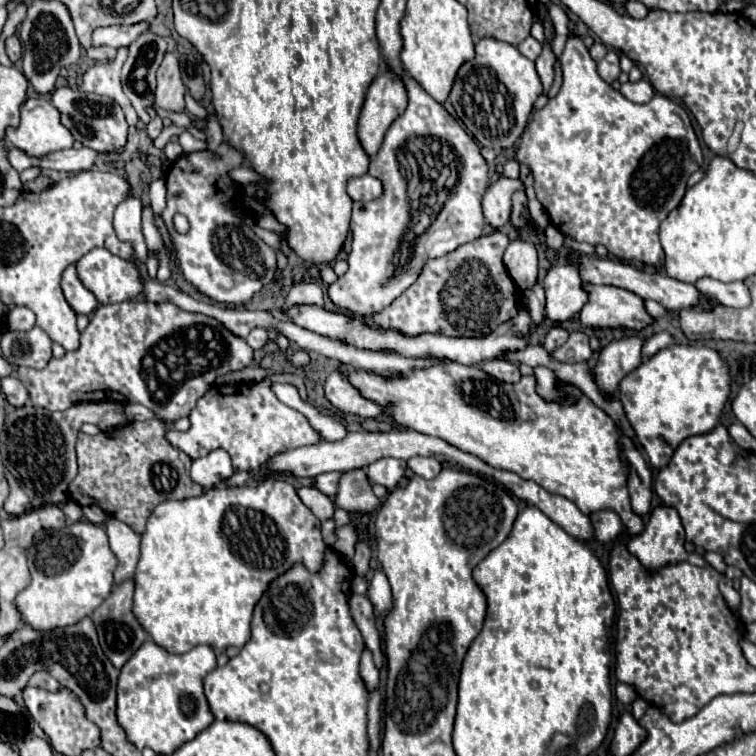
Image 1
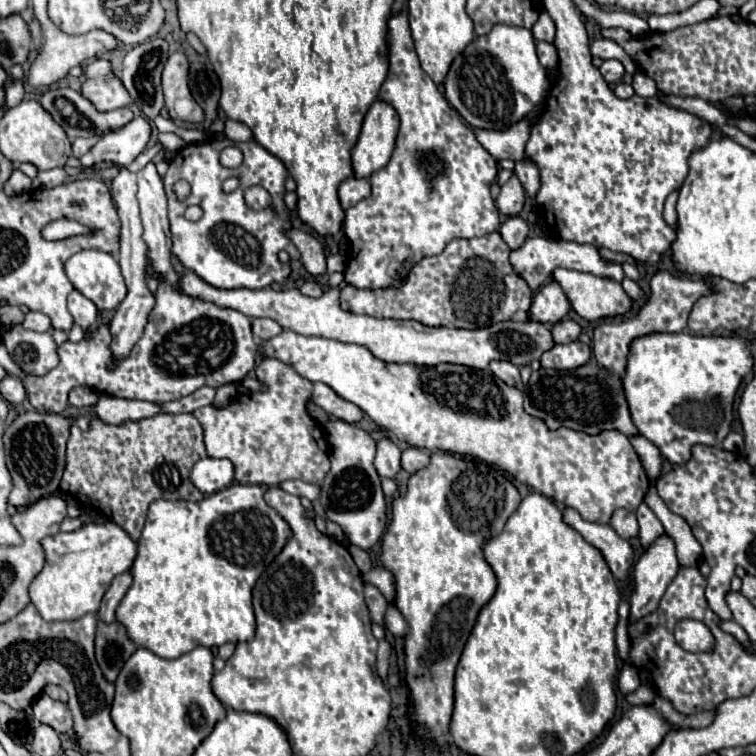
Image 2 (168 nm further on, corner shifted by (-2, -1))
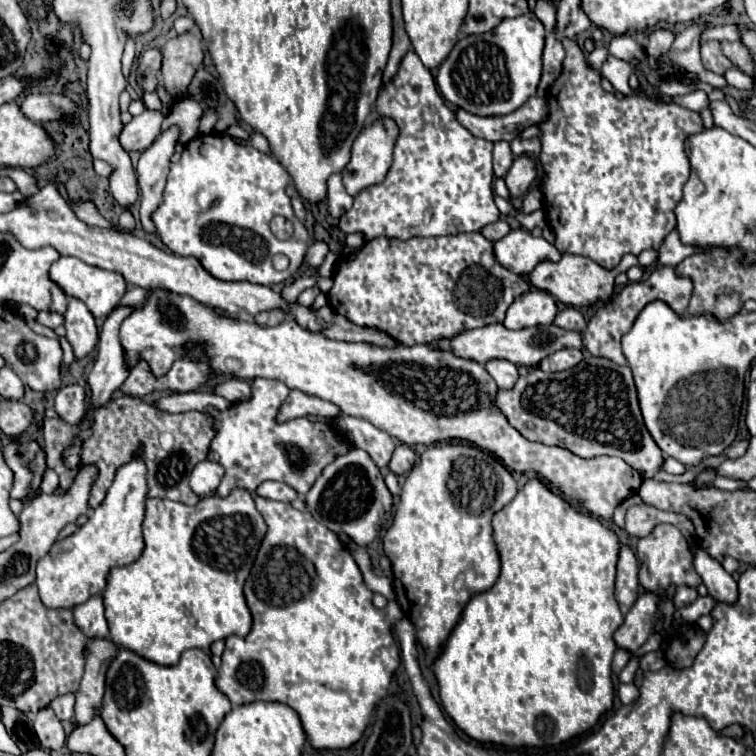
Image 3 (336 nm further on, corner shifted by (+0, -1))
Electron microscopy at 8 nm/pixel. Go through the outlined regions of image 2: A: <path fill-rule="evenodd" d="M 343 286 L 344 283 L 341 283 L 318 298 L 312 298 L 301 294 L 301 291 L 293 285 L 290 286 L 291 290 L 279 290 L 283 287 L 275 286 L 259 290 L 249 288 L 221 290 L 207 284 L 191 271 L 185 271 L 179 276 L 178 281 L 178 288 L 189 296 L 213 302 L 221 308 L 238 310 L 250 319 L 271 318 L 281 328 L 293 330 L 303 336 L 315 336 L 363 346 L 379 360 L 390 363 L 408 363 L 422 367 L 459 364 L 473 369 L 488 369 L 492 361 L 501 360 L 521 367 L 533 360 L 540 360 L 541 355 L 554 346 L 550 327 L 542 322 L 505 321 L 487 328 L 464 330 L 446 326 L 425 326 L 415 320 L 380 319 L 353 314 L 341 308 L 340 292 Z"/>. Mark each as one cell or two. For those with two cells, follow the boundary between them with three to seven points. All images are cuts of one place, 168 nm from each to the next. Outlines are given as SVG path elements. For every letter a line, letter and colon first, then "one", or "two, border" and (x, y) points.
A: one

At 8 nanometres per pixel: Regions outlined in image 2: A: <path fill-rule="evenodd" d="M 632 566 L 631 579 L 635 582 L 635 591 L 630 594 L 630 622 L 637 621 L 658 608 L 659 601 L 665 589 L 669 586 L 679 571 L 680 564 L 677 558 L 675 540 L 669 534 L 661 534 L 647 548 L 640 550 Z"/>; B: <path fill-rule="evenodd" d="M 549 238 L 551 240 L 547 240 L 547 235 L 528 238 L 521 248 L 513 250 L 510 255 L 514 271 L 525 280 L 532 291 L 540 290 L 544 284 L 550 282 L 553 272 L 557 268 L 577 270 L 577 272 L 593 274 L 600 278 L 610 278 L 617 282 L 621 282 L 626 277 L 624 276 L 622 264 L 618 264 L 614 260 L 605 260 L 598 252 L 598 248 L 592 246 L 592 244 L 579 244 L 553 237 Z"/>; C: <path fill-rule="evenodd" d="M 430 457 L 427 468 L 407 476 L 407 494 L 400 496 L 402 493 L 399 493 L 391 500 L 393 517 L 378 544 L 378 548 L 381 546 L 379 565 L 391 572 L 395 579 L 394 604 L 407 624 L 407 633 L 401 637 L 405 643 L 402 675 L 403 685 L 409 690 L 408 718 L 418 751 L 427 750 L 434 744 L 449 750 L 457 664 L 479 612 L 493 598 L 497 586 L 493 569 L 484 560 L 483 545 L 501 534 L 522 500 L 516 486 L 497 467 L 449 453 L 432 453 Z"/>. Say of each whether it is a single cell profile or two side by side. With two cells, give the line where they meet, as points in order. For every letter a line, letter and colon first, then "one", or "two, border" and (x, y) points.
A: one
B: one
C: one

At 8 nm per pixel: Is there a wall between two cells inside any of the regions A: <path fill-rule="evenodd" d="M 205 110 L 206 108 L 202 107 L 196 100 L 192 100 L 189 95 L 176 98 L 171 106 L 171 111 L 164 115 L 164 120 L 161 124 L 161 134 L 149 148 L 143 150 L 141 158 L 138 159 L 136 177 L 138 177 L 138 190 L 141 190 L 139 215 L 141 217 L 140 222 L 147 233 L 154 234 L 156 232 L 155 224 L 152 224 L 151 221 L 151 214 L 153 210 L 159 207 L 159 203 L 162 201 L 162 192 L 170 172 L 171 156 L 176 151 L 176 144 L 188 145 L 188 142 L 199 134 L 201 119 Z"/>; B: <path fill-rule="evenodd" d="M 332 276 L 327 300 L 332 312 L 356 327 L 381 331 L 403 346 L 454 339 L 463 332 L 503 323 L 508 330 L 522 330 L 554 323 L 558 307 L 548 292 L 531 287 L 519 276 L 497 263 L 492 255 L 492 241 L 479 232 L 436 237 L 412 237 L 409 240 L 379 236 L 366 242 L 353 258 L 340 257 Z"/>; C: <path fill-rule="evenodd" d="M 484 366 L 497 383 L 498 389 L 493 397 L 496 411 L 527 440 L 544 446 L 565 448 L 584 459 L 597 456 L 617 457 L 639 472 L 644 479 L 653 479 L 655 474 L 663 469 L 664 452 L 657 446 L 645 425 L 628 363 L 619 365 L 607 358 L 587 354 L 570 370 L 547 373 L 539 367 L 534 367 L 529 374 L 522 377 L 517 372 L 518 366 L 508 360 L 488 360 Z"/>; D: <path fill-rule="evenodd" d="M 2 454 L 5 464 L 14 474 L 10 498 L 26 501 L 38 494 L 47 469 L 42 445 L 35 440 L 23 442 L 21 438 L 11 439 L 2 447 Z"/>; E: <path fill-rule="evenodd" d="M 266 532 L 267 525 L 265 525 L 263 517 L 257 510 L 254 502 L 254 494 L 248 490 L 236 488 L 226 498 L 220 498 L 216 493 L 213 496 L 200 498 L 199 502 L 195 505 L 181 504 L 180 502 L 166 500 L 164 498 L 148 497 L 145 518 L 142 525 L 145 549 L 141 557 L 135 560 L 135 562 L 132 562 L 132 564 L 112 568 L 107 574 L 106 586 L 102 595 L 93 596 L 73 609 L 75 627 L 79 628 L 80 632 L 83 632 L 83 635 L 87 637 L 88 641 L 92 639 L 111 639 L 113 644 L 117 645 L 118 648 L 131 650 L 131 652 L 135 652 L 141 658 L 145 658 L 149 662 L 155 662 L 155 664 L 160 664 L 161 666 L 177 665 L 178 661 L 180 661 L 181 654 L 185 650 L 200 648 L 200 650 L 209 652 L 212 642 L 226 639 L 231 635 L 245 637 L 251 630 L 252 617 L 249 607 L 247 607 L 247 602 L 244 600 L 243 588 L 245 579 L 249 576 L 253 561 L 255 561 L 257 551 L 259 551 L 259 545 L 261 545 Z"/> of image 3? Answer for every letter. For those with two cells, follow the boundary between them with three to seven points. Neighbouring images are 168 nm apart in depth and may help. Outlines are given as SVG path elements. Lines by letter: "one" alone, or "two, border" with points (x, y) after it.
A: two, border (162, 131), (175, 124), (180, 130), (178, 142)
B: two, border (531, 287), (506, 309), (505, 315), (501, 320), (502, 322)
C: two, border (520, 377), (511, 387), (498, 388)
D: one
E: two, border (102, 595), (103, 615), (110, 638)

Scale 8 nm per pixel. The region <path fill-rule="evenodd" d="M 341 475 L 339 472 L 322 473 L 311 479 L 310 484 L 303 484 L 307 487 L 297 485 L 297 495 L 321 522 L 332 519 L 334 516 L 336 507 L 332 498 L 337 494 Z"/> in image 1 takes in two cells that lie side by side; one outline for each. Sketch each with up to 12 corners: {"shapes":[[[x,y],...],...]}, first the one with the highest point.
{"shapes":[[[339,472],[322,473],[310,484],[323,495],[337,494]],[[311,484],[296,488],[303,504],[324,522],[336,511],[332,498]]]}

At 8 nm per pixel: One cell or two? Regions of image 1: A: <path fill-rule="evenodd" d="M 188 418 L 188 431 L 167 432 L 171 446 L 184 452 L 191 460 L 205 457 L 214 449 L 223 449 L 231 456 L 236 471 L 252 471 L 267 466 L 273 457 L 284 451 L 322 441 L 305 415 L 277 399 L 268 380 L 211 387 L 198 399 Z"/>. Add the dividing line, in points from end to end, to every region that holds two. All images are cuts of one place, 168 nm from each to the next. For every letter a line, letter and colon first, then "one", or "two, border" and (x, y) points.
A: one

